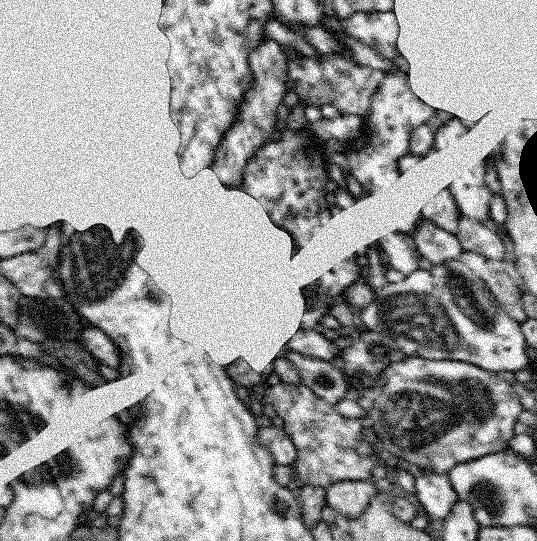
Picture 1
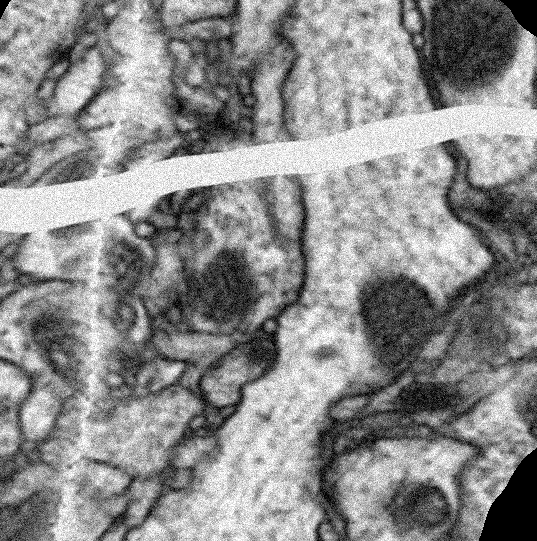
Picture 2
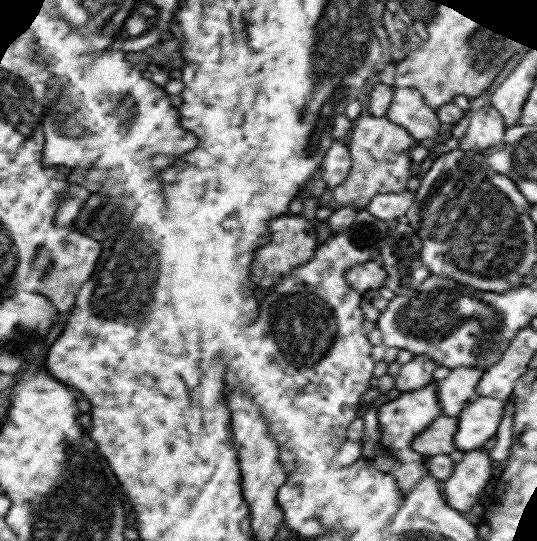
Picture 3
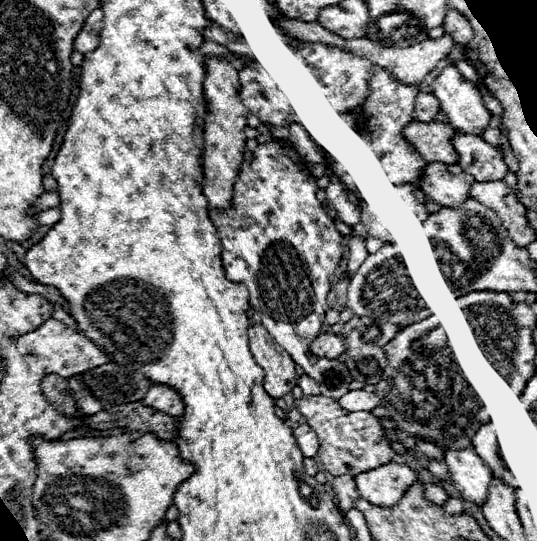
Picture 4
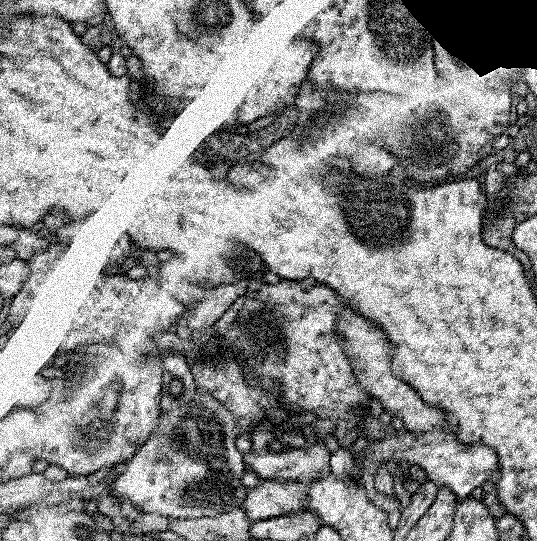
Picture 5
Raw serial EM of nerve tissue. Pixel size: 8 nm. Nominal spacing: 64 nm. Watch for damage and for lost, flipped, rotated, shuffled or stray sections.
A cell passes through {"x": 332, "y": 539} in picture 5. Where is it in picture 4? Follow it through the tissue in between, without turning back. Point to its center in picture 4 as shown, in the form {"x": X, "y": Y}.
{"x": 426, "y": 108}

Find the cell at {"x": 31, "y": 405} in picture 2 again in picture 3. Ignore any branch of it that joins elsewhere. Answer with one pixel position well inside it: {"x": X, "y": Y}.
{"x": 486, "y": 130}

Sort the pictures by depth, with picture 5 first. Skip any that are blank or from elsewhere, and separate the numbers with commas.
5, 2, 1, 4, 3

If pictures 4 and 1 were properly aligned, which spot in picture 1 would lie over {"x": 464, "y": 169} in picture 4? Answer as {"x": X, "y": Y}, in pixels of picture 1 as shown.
{"x": 459, "y": 240}

